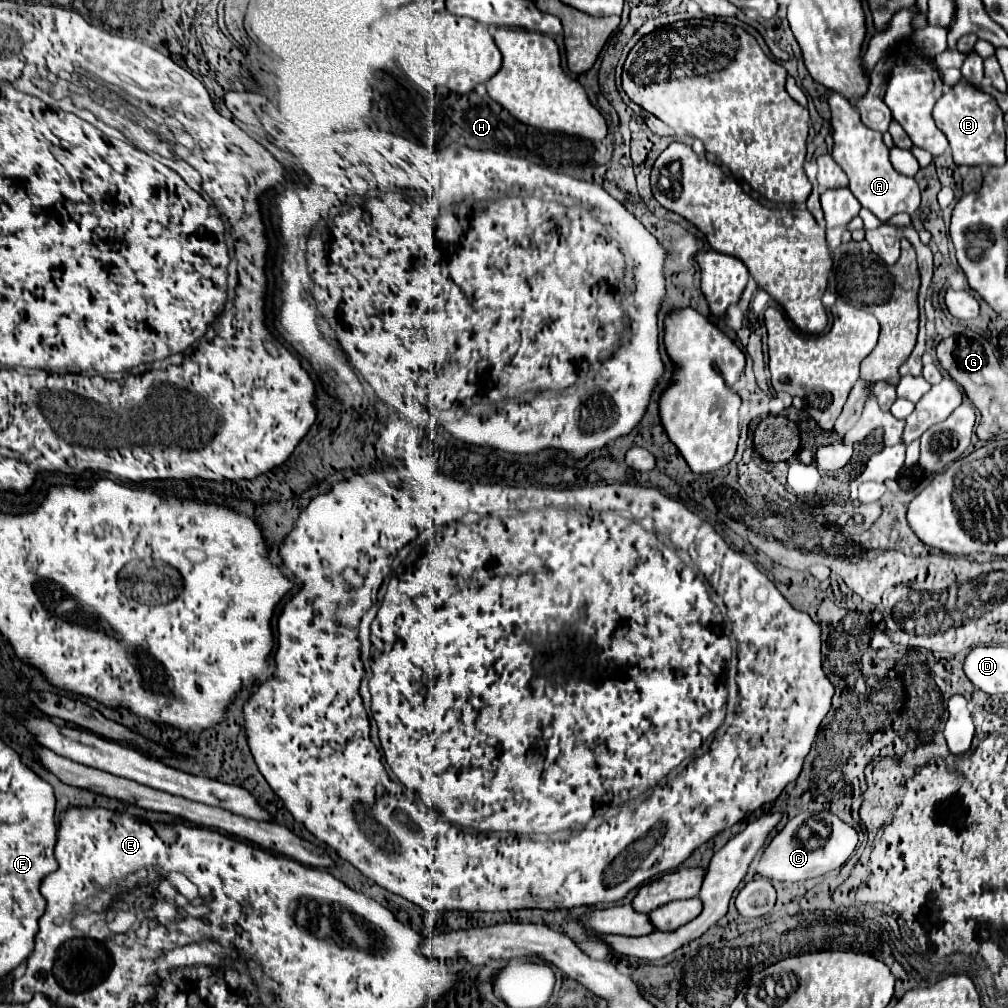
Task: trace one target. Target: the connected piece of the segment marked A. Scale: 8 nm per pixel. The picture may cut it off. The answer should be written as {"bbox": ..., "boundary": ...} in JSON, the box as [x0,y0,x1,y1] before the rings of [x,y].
{"bbox":[831,94,919,220],"boundary":[[[831,94],[831,126],[833,126],[833,152],[831,156],[843,168],[849,178],[849,190],[861,202],[863,208],[871,210],[879,220],[887,220],[893,214],[913,214],[919,208],[919,186],[913,178],[899,174],[889,160],[889,148],[883,144],[883,134],[867,128],[853,104],[841,94]]]}

